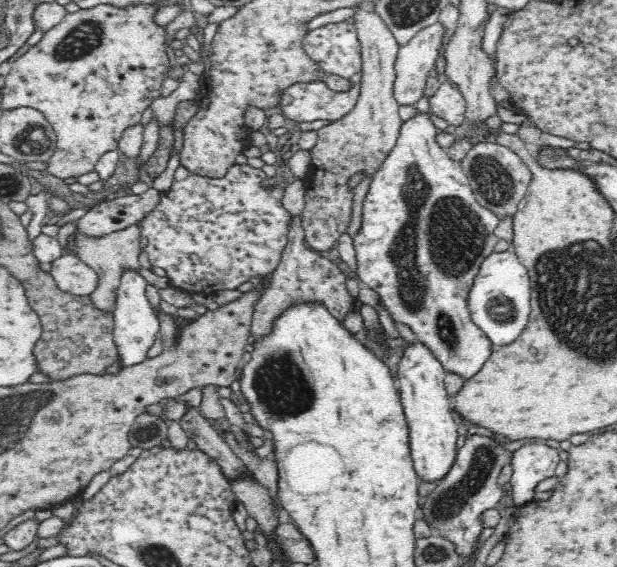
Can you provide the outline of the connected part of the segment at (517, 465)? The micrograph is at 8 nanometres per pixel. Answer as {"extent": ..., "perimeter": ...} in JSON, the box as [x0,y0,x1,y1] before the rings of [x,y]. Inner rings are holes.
{"extent":[510,442,560,507],"perimeter":[[[547,442],[521,444],[513,454],[510,483],[513,486],[513,500],[518,507],[532,502],[532,489],[542,479],[554,476],[560,461],[557,445]]]}

